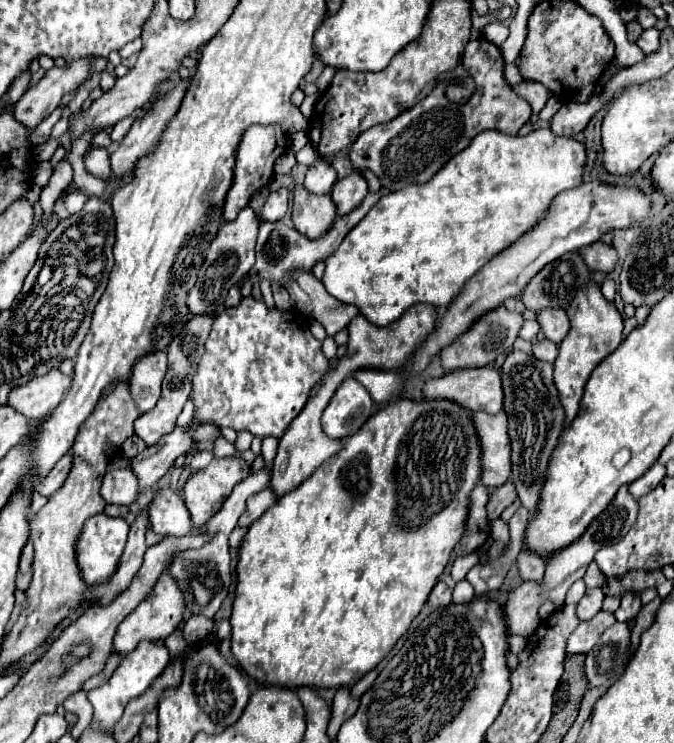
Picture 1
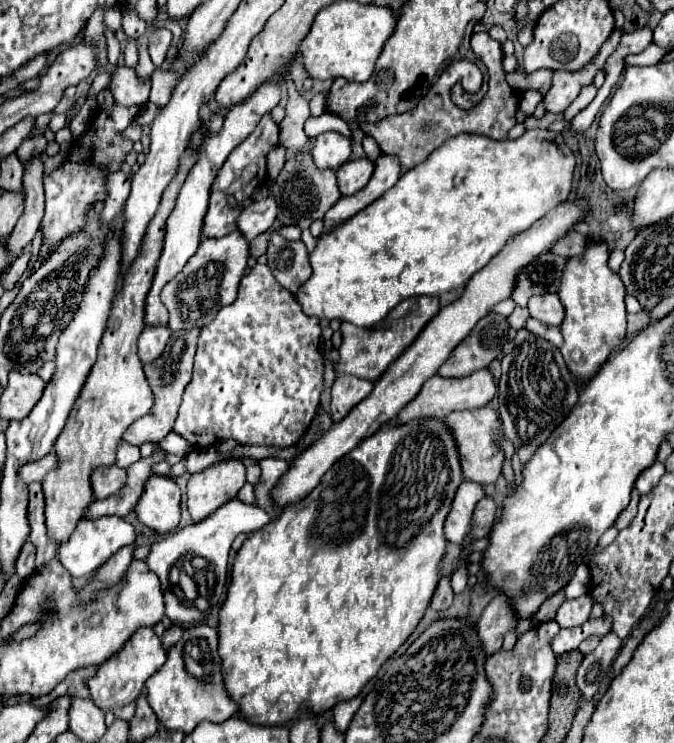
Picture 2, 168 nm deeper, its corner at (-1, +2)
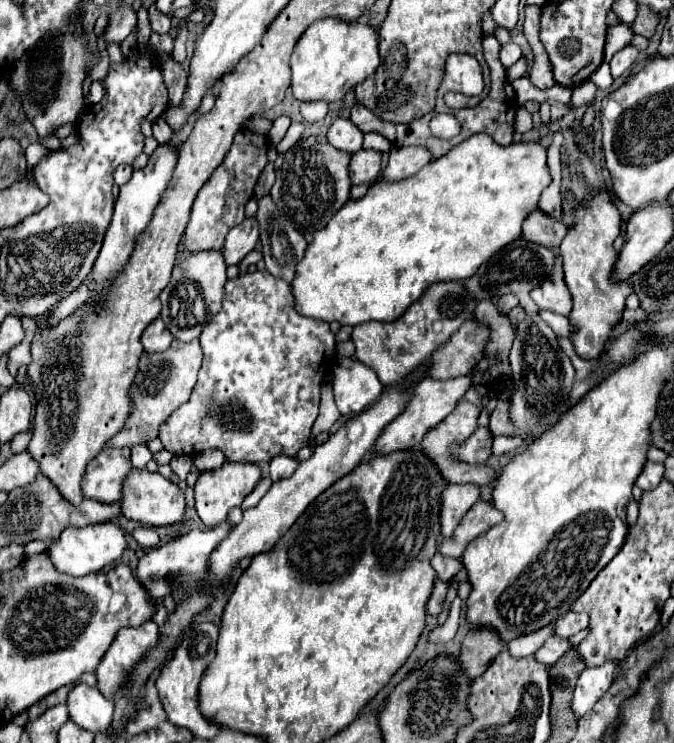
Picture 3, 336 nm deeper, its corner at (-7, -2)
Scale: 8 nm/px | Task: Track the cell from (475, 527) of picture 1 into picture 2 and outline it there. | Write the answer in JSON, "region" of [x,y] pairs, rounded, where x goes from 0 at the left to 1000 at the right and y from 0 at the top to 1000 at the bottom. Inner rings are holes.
{"region":[[[688,647],[680,655],[671,685],[668,685],[662,707],[659,707],[659,717],[668,731],[677,731],[677,734],[688,731],[691,720],[700,715],[703,682],[718,669],[721,669],[721,664],[718,664],[715,653],[709,653],[703,647]]]}

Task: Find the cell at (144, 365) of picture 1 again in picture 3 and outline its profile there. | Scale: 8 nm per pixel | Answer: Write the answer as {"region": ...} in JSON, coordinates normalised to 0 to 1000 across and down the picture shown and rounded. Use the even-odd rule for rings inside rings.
{"region":[[[231,427],[220,443],[214,443],[211,448],[211,464],[214,464],[214,472],[217,475],[237,475],[237,472],[246,472],[252,467],[252,462],[258,459],[255,448],[243,440],[243,432],[237,427]]]}

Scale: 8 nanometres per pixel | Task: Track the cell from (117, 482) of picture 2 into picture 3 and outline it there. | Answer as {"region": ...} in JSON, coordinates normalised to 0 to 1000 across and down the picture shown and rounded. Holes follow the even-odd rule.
{"region":[[[154,604],[128,629],[122,661],[131,672],[148,677],[175,677],[181,669],[181,650],[196,631],[193,604]]]}

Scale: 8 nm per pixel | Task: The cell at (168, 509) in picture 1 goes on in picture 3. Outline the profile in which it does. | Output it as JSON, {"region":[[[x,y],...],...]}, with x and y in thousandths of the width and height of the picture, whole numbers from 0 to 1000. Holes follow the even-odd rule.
{"region":[[[193,631],[193,637],[184,645],[184,655],[181,655],[181,674],[178,674],[178,685],[181,693],[187,699],[205,701],[211,707],[255,707],[270,701],[273,696],[273,664],[267,661],[267,655],[261,650],[255,650],[252,645],[240,642],[237,637],[223,637],[217,631]]]}

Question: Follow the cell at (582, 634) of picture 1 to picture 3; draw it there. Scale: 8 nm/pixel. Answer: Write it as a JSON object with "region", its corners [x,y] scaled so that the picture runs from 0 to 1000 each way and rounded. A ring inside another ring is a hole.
{"region":[[[819,855],[819,857],[813,857],[810,865],[792,879],[792,884],[795,884],[801,892],[807,892],[807,895],[816,898],[816,895],[825,892],[846,871],[849,871],[849,868],[846,868],[843,860],[834,860],[834,857],[828,857],[828,855]]]}

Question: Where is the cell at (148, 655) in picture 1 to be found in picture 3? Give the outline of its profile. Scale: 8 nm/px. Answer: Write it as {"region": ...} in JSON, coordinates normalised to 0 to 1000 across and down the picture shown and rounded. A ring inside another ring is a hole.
{"region":[[[214,836],[208,844],[178,847],[154,887],[142,900],[145,927],[157,941],[169,941],[178,930],[181,917],[196,903],[196,898],[217,882],[223,871],[234,863],[234,841],[228,836]]]}

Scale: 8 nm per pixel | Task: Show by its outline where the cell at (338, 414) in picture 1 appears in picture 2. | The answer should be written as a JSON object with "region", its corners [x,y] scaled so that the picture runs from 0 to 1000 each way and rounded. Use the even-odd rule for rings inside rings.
{"region":[[[504,505],[499,515],[493,518],[493,567],[501,569],[507,567],[528,542],[534,542],[540,534],[549,532],[555,524],[555,515],[546,510],[534,510],[525,505]]]}

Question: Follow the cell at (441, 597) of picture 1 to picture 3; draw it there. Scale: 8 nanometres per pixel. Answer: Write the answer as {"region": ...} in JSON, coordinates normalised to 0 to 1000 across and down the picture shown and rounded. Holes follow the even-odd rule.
{"region":[[[647,779],[644,782],[644,795],[638,798],[638,806],[635,806],[635,814],[632,814],[632,822],[638,825],[638,828],[650,828],[653,822],[656,822],[656,814],[659,814],[659,803],[662,803],[662,785],[659,782],[653,782],[653,779]]]}

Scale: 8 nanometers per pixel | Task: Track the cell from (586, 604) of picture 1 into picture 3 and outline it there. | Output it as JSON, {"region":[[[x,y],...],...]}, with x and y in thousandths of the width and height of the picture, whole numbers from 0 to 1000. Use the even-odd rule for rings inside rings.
{"region":[[[843,822],[843,828],[837,828],[834,833],[825,836],[822,852],[825,852],[828,857],[843,860],[843,857],[855,855],[858,849],[864,849],[864,847],[869,847],[869,844],[872,844],[872,828],[869,828],[869,825]]]}

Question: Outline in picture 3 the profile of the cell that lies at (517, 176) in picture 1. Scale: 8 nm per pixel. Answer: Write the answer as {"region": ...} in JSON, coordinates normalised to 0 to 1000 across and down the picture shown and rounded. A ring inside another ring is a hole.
{"region":[[[700,182],[605,241],[561,241],[540,265],[510,273],[484,308],[466,314],[430,381],[436,413],[454,427],[487,435],[501,432],[519,440],[546,432],[585,432],[635,384],[700,373],[736,338],[769,322],[774,316],[774,297],[798,279],[798,265],[813,246],[819,246],[819,238],[810,225],[810,201],[801,192],[742,198],[727,182]]]}

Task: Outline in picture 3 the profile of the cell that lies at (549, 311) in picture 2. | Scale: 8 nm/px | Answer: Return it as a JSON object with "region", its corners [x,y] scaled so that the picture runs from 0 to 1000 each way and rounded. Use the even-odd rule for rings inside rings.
{"region":[[[825,341],[825,359],[819,362],[819,370],[789,392],[789,402],[801,416],[816,416],[831,424],[843,424],[849,416],[849,397],[837,381],[837,365],[834,365],[834,349]]]}

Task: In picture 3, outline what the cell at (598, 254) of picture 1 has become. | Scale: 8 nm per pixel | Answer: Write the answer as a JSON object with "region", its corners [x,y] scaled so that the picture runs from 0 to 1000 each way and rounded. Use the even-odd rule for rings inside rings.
{"region":[[[801,281],[789,284],[789,289],[783,289],[783,295],[777,297],[777,306],[774,306],[777,322],[816,332],[822,338],[828,335],[828,330],[840,314],[843,314],[843,306],[834,297],[813,292]]]}

